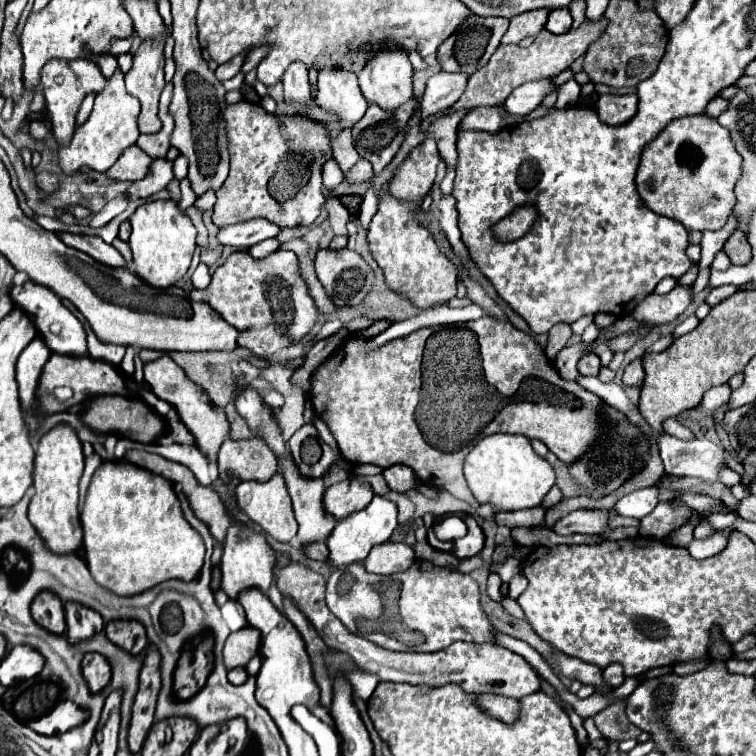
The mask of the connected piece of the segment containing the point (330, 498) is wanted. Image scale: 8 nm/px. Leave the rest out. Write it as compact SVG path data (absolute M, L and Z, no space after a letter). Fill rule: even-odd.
M349 476L343 482L337 482L327 488L323 496L325 510L337 520L349 516L355 510L363 510L373 498L373 488L359 476Z

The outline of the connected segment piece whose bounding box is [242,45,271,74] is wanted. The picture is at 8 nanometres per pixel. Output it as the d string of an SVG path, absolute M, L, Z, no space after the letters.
M262 45L251 50L245 57L245 62L242 66L244 74L247 74L253 68L257 67L259 62L269 53L270 49L270 45Z

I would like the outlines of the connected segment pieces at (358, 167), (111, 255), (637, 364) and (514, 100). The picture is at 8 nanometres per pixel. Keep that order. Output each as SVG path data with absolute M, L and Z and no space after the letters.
M359 160L347 176L349 176L349 180L347 180L349 184L363 184L373 178L373 168L371 168L371 164L367 164L367 160Z
M57 232L57 236L71 248L77 248L85 254L89 254L93 260L107 264L107 266L125 266L123 256L107 242L103 242L99 236L87 236L87 234L71 234L71 232Z
M633 360L633 362L625 368L623 382L629 384L629 386L641 388L641 386L643 386L643 380L645 380L645 372L643 372L643 366L641 366L641 360Z
M553 78L533 80L529 84L515 88L515 92L511 92L511 96L505 100L505 108L511 114L525 116L525 114L533 112L543 102L543 98L555 90L557 90L557 86L555 86Z

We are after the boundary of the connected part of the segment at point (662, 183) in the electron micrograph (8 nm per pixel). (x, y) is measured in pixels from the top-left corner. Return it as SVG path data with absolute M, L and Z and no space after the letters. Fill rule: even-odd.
M683 116L673 120L655 142L647 144L637 168L635 184L643 202L657 214L681 222L689 232L691 230L721 230L735 208L733 186L741 174L741 156L737 154L729 130L723 128L715 118L709 116Z

